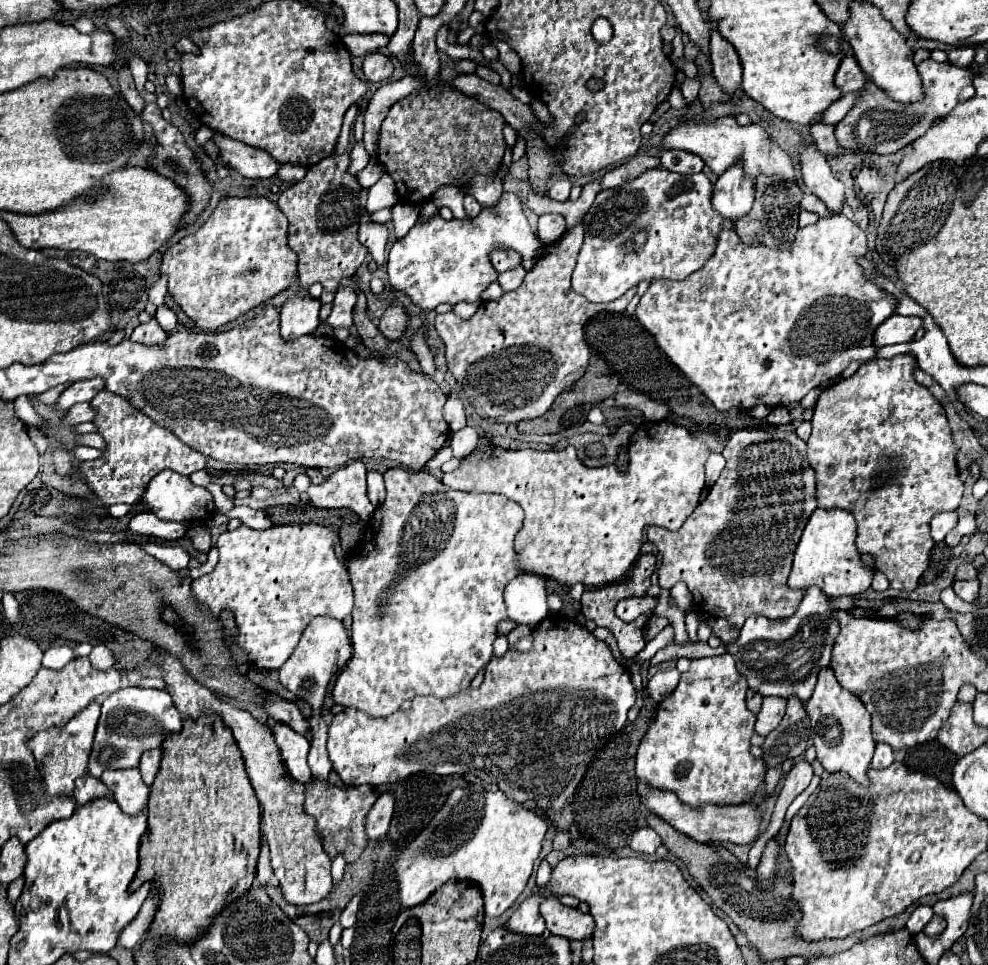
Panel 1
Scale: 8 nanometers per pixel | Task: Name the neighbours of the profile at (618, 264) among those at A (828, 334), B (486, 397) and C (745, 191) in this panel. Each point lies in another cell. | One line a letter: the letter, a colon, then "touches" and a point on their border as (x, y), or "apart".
A: touches (696, 269)
B: touches (574, 269)
C: touches (711, 206)

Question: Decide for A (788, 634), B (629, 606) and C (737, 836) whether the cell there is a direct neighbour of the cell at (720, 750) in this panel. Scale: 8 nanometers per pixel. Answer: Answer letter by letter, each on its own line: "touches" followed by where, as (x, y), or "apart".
A: touches (738, 669)
B: apart
C: touches (684, 803)

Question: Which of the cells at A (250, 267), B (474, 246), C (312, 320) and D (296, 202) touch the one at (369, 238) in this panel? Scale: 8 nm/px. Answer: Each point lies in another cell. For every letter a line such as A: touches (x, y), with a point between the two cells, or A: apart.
A: apart
B: touches (386, 259)
C: apart
D: touches (358, 235)

